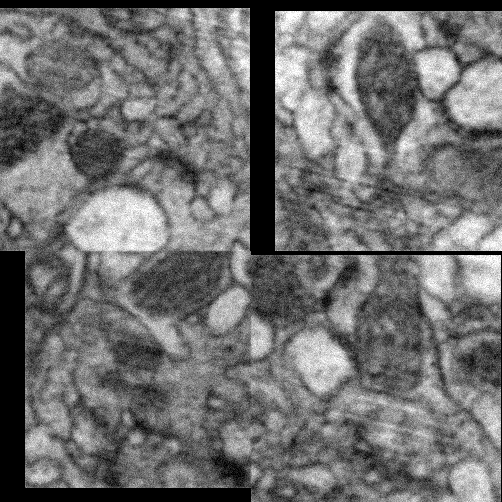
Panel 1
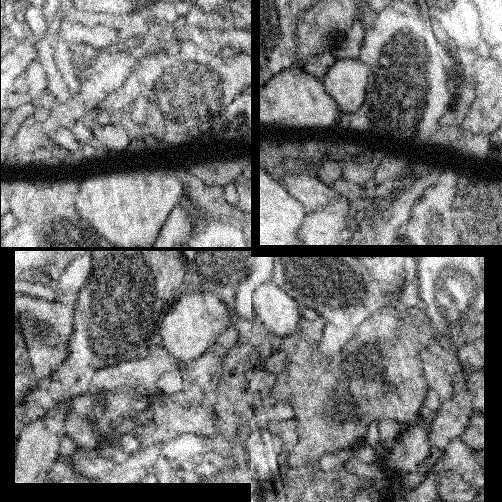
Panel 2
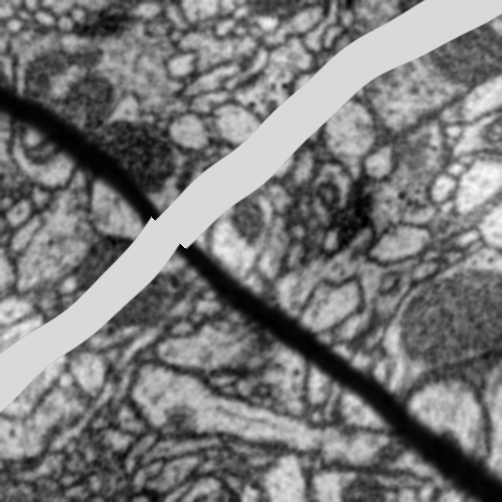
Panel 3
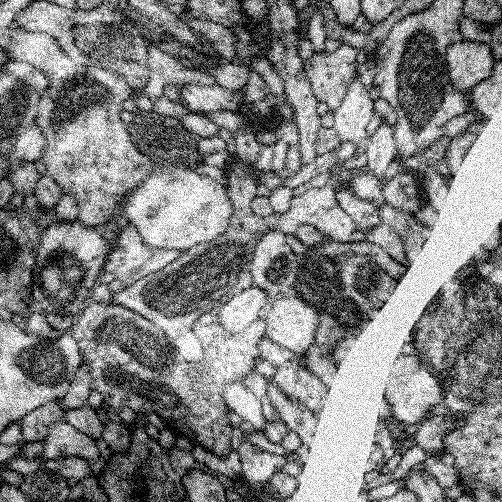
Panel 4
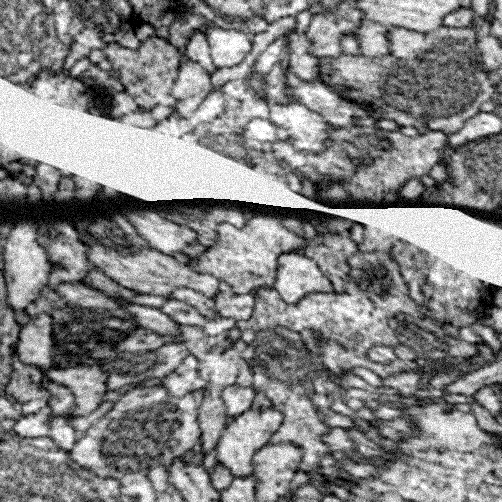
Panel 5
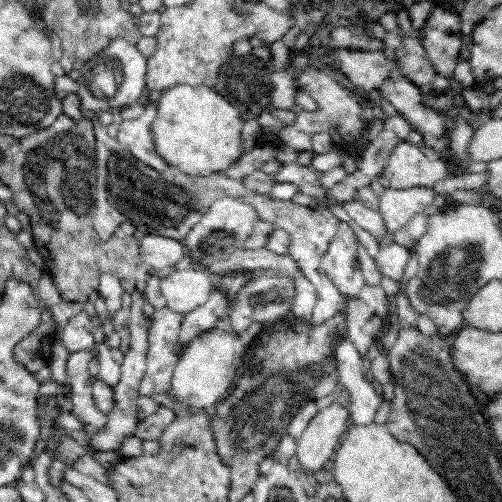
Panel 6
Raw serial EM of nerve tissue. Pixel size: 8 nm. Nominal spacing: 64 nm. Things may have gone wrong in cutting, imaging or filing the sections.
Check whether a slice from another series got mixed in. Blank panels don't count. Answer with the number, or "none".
5

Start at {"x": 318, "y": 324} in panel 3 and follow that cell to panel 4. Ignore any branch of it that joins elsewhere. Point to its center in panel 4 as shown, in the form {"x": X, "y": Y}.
{"x": 364, "y": 216}

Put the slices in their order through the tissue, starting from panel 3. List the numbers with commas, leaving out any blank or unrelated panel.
3, 6, 4, 1, 2

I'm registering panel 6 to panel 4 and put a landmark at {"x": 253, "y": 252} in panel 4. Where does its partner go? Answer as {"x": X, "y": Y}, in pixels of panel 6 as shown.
{"x": 206, "y": 215}

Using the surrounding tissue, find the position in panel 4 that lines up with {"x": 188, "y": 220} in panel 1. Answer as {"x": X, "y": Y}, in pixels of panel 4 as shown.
{"x": 249, "y": 212}

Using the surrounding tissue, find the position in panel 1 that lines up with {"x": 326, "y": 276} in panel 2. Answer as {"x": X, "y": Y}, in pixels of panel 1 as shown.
{"x": 176, "y": 280}

